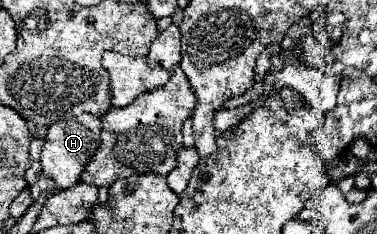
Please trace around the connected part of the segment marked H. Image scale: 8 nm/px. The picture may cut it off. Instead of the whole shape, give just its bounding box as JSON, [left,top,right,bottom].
[40,112,102,190]

